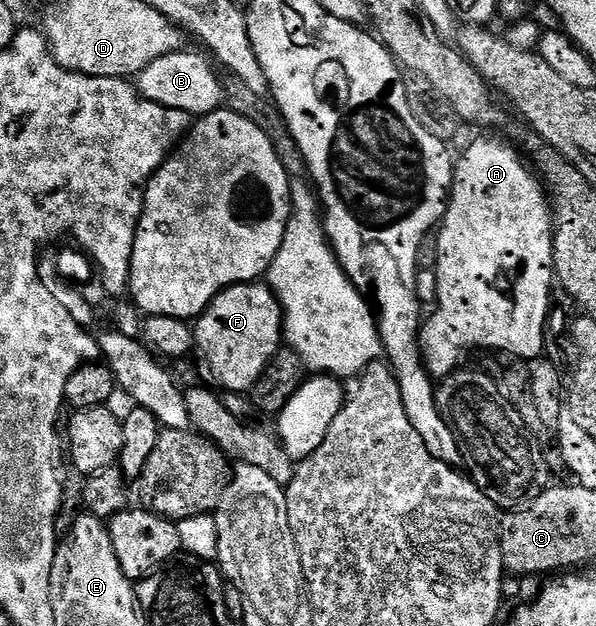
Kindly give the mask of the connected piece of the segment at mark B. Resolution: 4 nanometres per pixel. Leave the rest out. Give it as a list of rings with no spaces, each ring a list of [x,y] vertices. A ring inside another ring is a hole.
[[[188,50],[171,51],[166,57],[158,57],[158,61],[150,61],[150,65],[135,76],[134,86],[143,99],[163,107],[184,111],[190,117],[211,115],[213,111],[221,110],[225,102],[222,79],[216,76],[217,68],[207,54]]]

